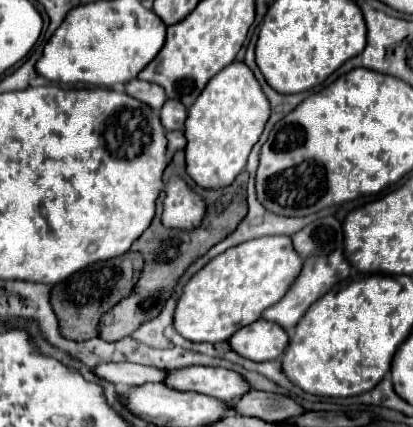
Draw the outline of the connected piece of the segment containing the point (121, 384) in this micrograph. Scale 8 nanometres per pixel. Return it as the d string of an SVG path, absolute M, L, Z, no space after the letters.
M127 362L127 364L101 364L95 368L95 374L113 382L119 390L127 390L127 388L141 386L147 382L163 382L167 378L167 370L131 364L131 362Z

